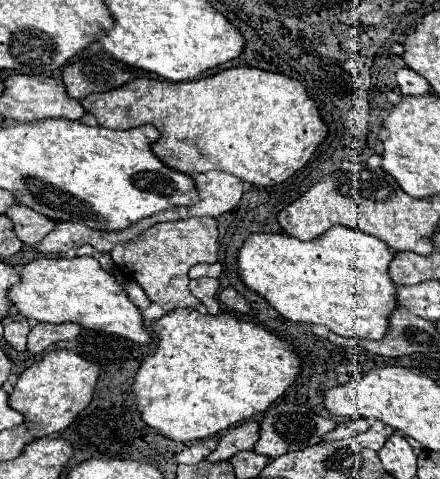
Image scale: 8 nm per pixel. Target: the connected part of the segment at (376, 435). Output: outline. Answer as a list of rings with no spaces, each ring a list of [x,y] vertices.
[[[372,422],[372,426],[364,432],[364,434],[358,434],[356,436],[356,442],[360,444],[360,446],[364,446],[364,448],[370,448],[370,450],[380,450],[382,446],[384,446],[384,442],[394,434],[396,430],[394,428],[390,428],[390,426],[386,426],[384,422]]]

